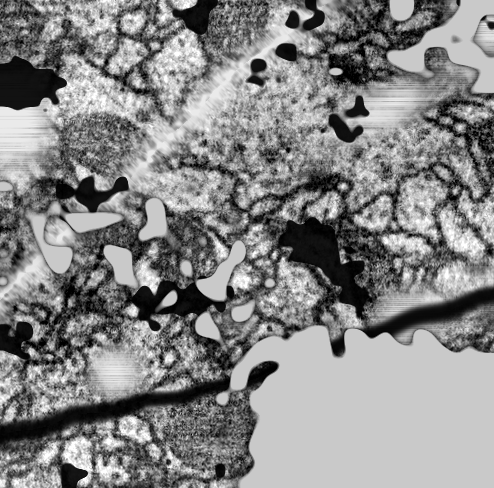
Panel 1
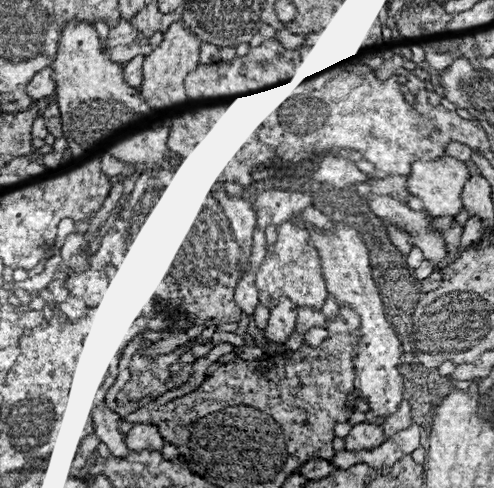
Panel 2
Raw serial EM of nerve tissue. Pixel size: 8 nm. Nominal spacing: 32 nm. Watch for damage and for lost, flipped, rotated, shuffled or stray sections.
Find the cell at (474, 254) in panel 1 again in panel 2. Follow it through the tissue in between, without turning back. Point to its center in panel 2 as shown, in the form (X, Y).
(476, 197)

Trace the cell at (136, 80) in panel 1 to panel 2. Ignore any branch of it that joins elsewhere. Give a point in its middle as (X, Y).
(133, 72)

